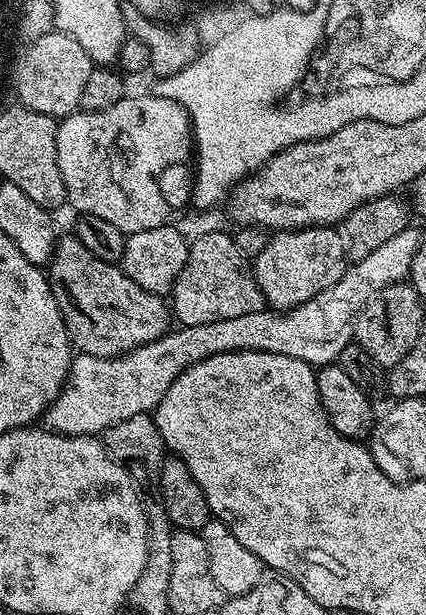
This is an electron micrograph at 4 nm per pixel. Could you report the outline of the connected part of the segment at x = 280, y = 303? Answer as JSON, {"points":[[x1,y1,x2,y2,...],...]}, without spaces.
{"points":[[308,227,306,229,288,229,279,231,268,240,265,251,253,258,255,282,263,292,264,302,276,311,286,311,313,299,323,289,333,287,337,279,347,270,349,260,344,253,344,238,335,227]]}

